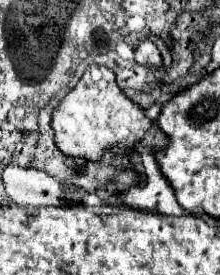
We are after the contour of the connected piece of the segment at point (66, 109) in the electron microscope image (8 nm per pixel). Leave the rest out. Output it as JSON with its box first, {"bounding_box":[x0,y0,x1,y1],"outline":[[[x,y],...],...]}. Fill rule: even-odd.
{"bounding_box":[50,64,168,162],"outline":[[[98,64],[88,66],[78,84],[60,100],[52,112],[50,126],[54,130],[54,142],[60,152],[92,162],[100,160],[104,150],[112,150],[112,154],[124,156],[138,140],[142,140],[142,144],[148,148],[164,148],[168,144],[166,134],[144,116],[142,106],[132,102],[118,88],[114,72]]]}

